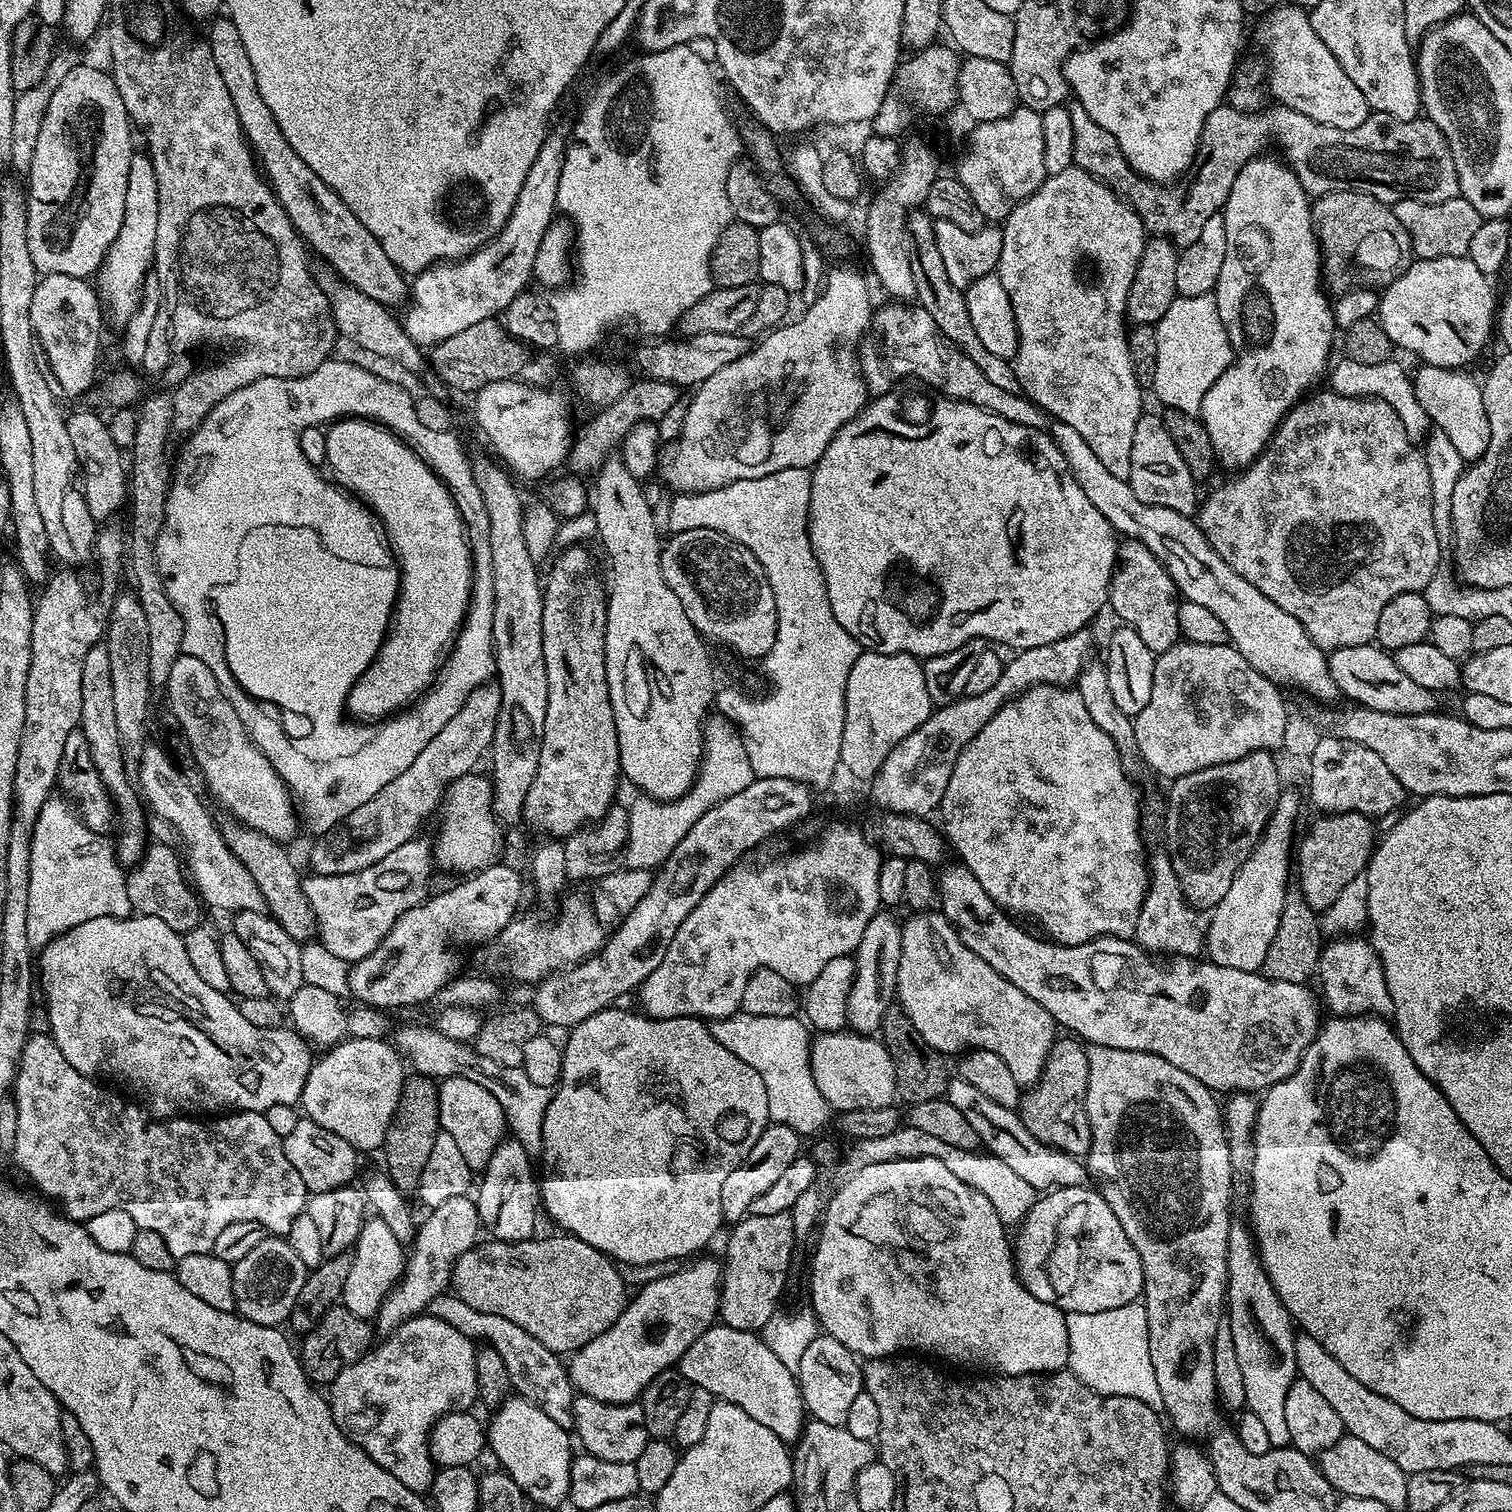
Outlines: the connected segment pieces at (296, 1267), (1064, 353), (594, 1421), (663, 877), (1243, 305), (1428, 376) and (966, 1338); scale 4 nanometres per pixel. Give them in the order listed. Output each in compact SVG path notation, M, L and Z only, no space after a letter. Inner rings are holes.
M265 1238L254 1246L254 1250L250 1250L250 1254L246 1254L246 1258L232 1265L235 1311L245 1320L258 1322L262 1326L283 1325L294 1310L298 1290L302 1290L302 1282L308 1273L309 1269L305 1268L302 1258L290 1250L287 1239ZM262 1264L264 1268L260 1268ZM258 1270L264 1270L264 1274L258 1274Z
M1073 166L1062 170L1062 174L1045 176L1042 186L1038 186L1038 190L1034 190L1034 194L1030 194L1030 198L1026 198L1018 206L1014 206L1011 214L1003 220L1002 254L998 258L994 273L1002 282L1006 294L1010 294L1010 306L1014 306L1014 320L1020 335L1014 367L1020 383L1020 392L1027 396L1032 403L1043 408L1049 417L1055 418L1066 426L1074 426L1074 430L1078 430L1078 434L1082 434L1082 438L1086 438L1086 446L1090 446L1090 450L1094 450L1098 462L1102 462L1102 466L1106 466L1106 470L1110 470L1110 474L1114 474L1114 478L1119 480L1127 480L1130 474L1130 446L1134 446L1134 426L1142 415L1142 407L1140 408L1142 385L1138 382L1138 378L1134 374L1134 366L1130 362L1129 329L1124 328L1124 324L1126 325L1130 286L1136 277L1138 262L1142 258L1145 243L1146 229L1140 215L1102 181L1094 179L1086 170ZM1083 260L1093 260L1096 263L1096 281L1093 284L1087 284L1080 277L1080 263Z
M577 1395L574 1402L574 1436L587 1455L623 1464L635 1464L638 1454L646 1450L650 1439L646 1430L646 1414L642 1414L639 1402L607 1404L598 1402L598 1398L582 1395Z
M757 778L753 780L746 790L738 790L730 798L726 798L721 804L715 804L710 810L690 826L686 838L674 846L674 850L669 854L667 860L659 865L658 871L652 877L652 886L646 898L630 910L628 917L621 924L616 925L615 932L609 936L599 952L594 956L587 957L580 961L579 964L572 965L558 972L552 973L551 976L544 977L535 985L536 1003L534 1009L541 1021L545 1025L553 1024L556 1028L571 1029L573 1026L581 1024L586 1018L598 1014L604 1008L613 1007L617 1003L619 996L624 996L627 992L635 993L643 984L646 977L654 974L658 966L666 958L666 950L686 914L702 902L704 895L724 877L727 872L741 863L740 860L747 854L751 848L759 846L763 840L768 840L772 835L781 834L788 831L788 825L798 819L806 819L813 815L812 808L813 789L807 784L791 780L790 778Z
M1257 158L1251 160L1244 166L1238 178L1234 180L1234 186L1230 190L1230 198L1224 203L1222 215L1226 226L1226 259L1222 262L1222 274L1218 274L1218 282L1214 289L1214 299L1218 306L1218 314L1226 326L1226 334L1232 343L1233 361L1227 370L1206 390L1206 398L1202 398L1200 403L1199 419L1204 421L1206 434L1210 434L1210 442L1214 446L1214 454L1219 467L1236 468L1232 470L1243 470L1248 465L1256 461L1257 456L1264 451L1272 435L1276 433L1276 428L1284 421L1284 415L1296 404L1299 404L1302 397L1309 390L1315 389L1316 383L1320 380L1320 375L1327 373L1330 368L1328 355L1332 352L1332 332L1334 333L1334 308L1329 297L1322 291L1322 257L1320 254L1320 241L1316 239L1316 229L1312 226L1312 205L1310 197L1300 185L1300 180L1294 175L1292 169L1287 164L1276 160L1264 160Z
M1424 364L1414 372L1412 385L1418 394L1418 402L1422 402L1422 410L1426 410L1433 425L1446 433L1446 438L1450 438L1465 462L1475 462L1490 446L1490 422L1486 422L1486 406L1482 406L1482 390L1477 377L1475 380L1466 373L1455 368Z
M906 1158L905 1160L895 1160L894 1162L878 1162L874 1166L866 1166L866 1170L858 1170L851 1173L847 1179L848 1181L833 1196L830 1196L830 1199L827 1201L822 1223L818 1228L820 1241L817 1242L816 1253L812 1256L812 1305L810 1305L810 1308L818 1321L819 1327L827 1335L838 1338L838 1342L842 1342L842 1346L849 1348L857 1358L892 1358L897 1354L924 1354L920 1352L929 1352L932 1356L941 1356L942 1359L953 1360L956 1364L973 1364L976 1368L989 1368L992 1371L989 1373L999 1374L1001 1377L1051 1374L1068 1368L1068 1340L1065 1313L1061 1312L1059 1308L1054 1307L1053 1304L1047 1304L1038 1298L1034 1298L1034 1294L1030 1294L1030 1290L1026 1290L1026 1286L1020 1280L1019 1272L1016 1271L1014 1248L1010 1243L1010 1236L1004 1233L1004 1224L1000 1221L1000 1212L992 1205L993 1197L989 1193L975 1192L973 1188L966 1186L966 1182L962 1182L962 1178L957 1178L944 1163L938 1162L938 1158Z

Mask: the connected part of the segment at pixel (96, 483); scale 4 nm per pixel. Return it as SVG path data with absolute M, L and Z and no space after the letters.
M76 412L67 417L70 430L70 442L74 442L74 452L79 475L82 477L82 487L86 504L90 506L90 514L98 522L108 522L120 507L124 508L129 499L130 472L122 450L114 446L111 427L96 412Z

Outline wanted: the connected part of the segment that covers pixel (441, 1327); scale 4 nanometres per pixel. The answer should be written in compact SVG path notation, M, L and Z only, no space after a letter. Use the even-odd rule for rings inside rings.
M431 1314L411 1316L406 1323L395 1328L393 1332L387 1333L381 1340L384 1341L380 1345L377 1343L375 1347L365 1352L359 1360L355 1360L350 1366L346 1366L346 1370L342 1370L342 1374L338 1374L338 1378L332 1380L330 1385L330 1391L332 1391L332 1396L330 1395L332 1417L334 1418L334 1422L338 1422L340 1429L348 1435L349 1440L357 1444L374 1462L378 1462L378 1466L382 1466L382 1470L394 1474L394 1478L398 1478L398 1482L402 1482L402 1486L424 1494L431 1489L432 1479L437 1474L432 1453L428 1451L428 1438L432 1435L433 1426L446 1413L453 1410L468 1410L473 1407L471 1405L472 1403L477 1403L478 1393L480 1391L480 1387L478 1386L478 1370L476 1369L477 1345L473 1341L465 1338L462 1334L458 1334L458 1330L454 1330L454 1326L442 1322L438 1317Z

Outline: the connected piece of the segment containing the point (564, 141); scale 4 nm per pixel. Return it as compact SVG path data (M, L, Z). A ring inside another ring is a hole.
M556 130L549 131L542 142L542 150L538 150L538 158L534 158L534 166L530 166L526 174L526 182L522 182L518 202L500 235L462 260L437 262L425 268L411 281L411 303L407 305L408 313L402 316L402 323L406 334L410 334L416 344L435 346L454 334L462 334L462 330L475 326L477 322L499 317L506 306L529 287L538 246L558 212L558 184L569 143L565 133L563 136Z

